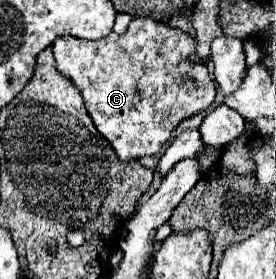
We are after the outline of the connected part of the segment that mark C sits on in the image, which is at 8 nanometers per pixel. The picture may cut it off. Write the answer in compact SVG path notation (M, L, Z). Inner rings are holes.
M133 19L131 27L123 33L111 33L99 41L63 37L53 43L53 53L57 69L65 75L83 95L85 107L97 131L111 143L113 151L121 161L141 159L145 155L155 155L177 129L183 119L189 119L205 111L215 99L215 83L209 77L203 63L187 61L195 53L197 41L185 33L171 29L165 23L155 23L153 19Z

